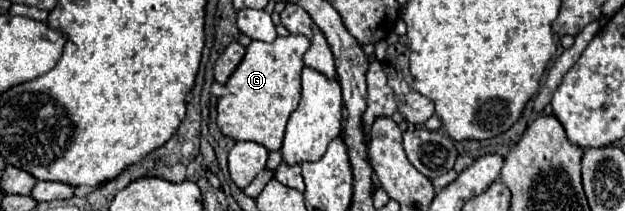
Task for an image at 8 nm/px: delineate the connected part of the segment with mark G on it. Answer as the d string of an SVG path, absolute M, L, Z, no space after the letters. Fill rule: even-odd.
M286 36L274 42L252 40L238 68L230 74L228 94L218 98L216 124L224 136L232 140L252 140L268 150L280 150L284 128L300 102L300 72L304 68L302 56L308 50L306 36Z

